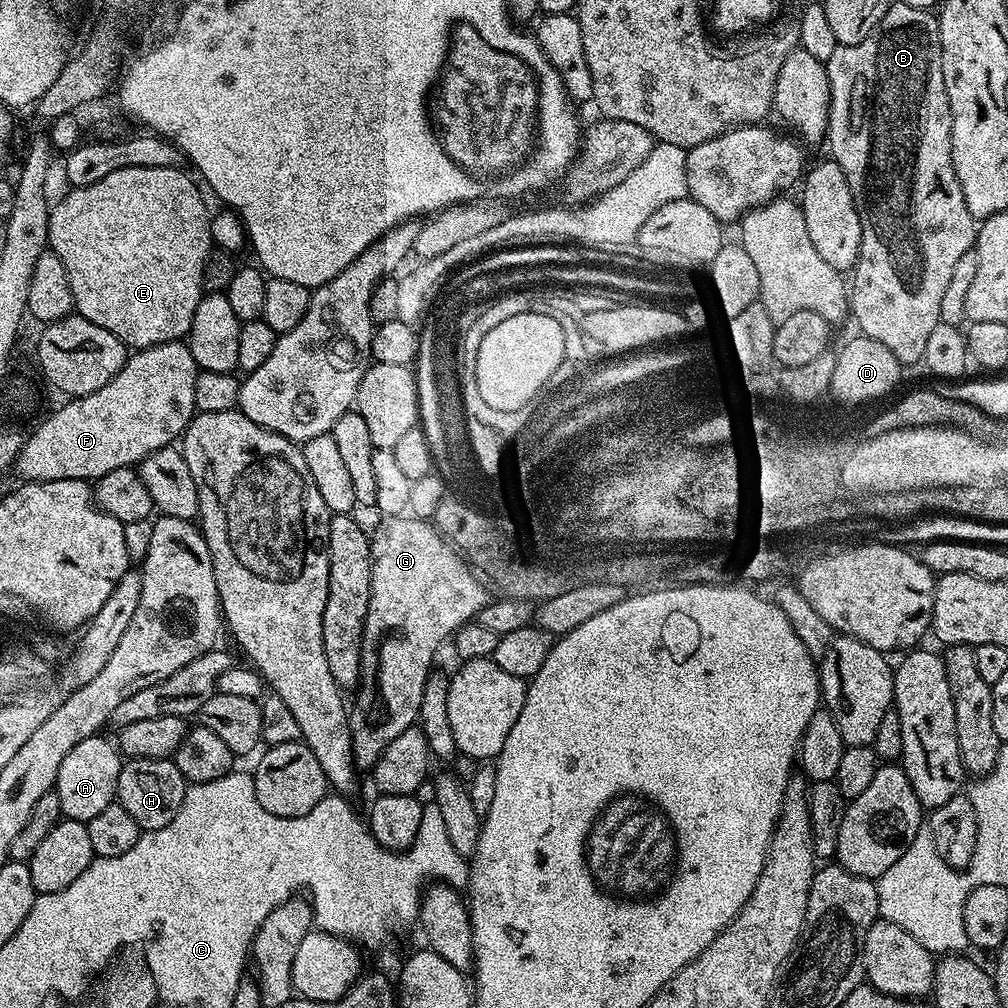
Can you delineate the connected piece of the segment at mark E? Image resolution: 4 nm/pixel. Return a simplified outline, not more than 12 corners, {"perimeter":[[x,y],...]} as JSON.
{"perimeter":[[180,168],[114,170],[48,214],[75,311],[183,341],[214,248]]}

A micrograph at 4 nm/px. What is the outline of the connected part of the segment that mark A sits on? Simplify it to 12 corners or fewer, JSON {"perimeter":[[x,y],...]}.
{"perimeter":[[97,734],[58,766],[67,819],[87,822],[116,800],[122,756]]}

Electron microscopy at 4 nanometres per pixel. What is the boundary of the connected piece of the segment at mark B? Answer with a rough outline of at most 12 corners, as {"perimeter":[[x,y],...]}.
{"perimeter":[[893,2],[826,62],[862,221],[850,314],[919,365],[978,221],[940,22]]}

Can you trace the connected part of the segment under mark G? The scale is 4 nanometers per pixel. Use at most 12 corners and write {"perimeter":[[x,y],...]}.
{"perimeter":[[440,532],[371,533],[348,713],[372,770],[419,721],[436,651],[490,599]]}

